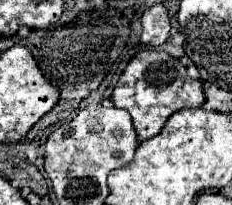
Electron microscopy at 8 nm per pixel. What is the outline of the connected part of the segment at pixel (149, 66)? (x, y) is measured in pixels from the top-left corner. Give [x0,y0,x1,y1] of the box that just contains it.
[112,50,204,142]

